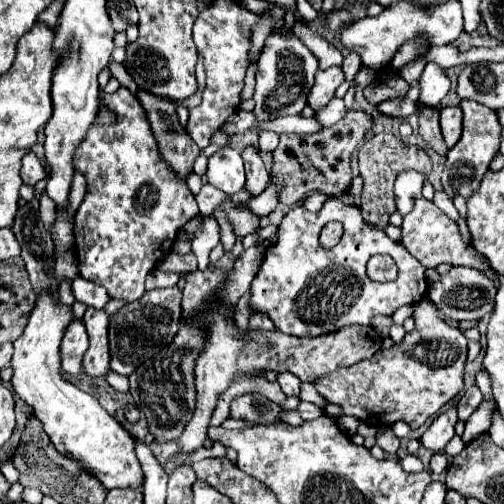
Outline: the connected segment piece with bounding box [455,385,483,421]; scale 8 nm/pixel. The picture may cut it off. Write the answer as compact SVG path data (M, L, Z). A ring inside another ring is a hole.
M476 385L471 386L455 405L457 407L457 417L461 421L467 421L482 401L483 396L479 388Z

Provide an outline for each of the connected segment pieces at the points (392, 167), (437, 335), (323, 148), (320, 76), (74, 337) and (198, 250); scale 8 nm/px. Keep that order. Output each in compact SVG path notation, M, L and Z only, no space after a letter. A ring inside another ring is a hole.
M381 133L381 135L373 135L371 139L365 141L365 145L359 149L359 171L361 177L365 181L363 191L361 191L361 215L369 225L377 225L379 229L385 229L389 215L395 211L395 203L393 203L393 179L397 177L397 171L405 171L405 169L417 169L423 175L431 173L431 159L425 151L417 149L415 145L403 143L401 139L389 135L389 133Z
M427 297L415 303L413 309L415 329L407 333L399 345L379 349L363 363L337 369L313 381L325 403L339 405L341 415L357 417L361 423L373 427L391 427L397 421L405 421L411 429L417 429L463 389L467 361L465 335L441 317ZM375 417L383 423L375 423Z
M351 111L329 129L321 129L311 135L281 135L279 147L273 151L273 169L269 175L269 187L281 185L279 203L295 205L307 197L311 191L325 193L329 197L337 197L349 191L351 187L351 153L357 143L365 137L367 129L371 129L371 117L363 111Z
M329 67L325 71L317 71L315 75L315 85L309 93L309 105L319 111L321 107L325 107L333 97L337 87L345 81L345 73L341 67Z
M81 321L71 323L69 331L65 333L61 341L61 367L67 375L79 375L81 373L81 361L87 351L87 331Z
M201 215L201 227L195 233L195 237L191 239L191 247L193 247L193 255L199 261L199 269L207 269L209 267L209 251L219 243L219 225L215 221L213 215L205 217Z

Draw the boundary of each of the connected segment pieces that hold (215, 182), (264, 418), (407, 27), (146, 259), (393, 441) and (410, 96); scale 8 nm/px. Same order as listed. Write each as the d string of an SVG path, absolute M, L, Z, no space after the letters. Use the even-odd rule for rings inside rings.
M221 147L209 157L207 181L227 195L233 195L245 187L245 169L239 151Z
M261 393L239 395L231 403L231 417L233 419L255 421L257 425L277 421L279 419L279 411L281 411L281 407L277 403L271 403Z
M449 1L449 3L443 3L441 7L435 7L433 11L417 11L417 7L409 7L409 3L395 3L393 7L387 7L377 17L363 17L359 21L349 23L341 31L339 43L347 49L357 51L365 67L377 69L389 63L389 59L393 59L393 51L397 51L397 43L401 43L401 39L409 39L409 35L417 35L417 31L421 31L421 35L429 35L429 43L433 45L455 43L459 35L463 33L461 3Z
M119 87L115 93L103 93L103 105L115 113L117 121L103 125L93 121L87 137L79 143L79 153L73 155L73 167L87 181L87 193L75 215L75 251L79 275L91 283L103 285L111 299L137 301L145 293L145 277L153 271L157 261L169 255L177 231L193 219L199 209L185 179L177 177L159 155L157 139L149 127L145 111L129 89Z
M385 429L385 433L377 437L377 445L379 445L383 451L387 451L387 453L397 453L397 449L399 449L399 439L393 435L391 429Z
M411 85L409 93L405 97L399 97L399 99L389 99L389 101L383 101L377 105L377 109L387 115L387 117L409 117L411 113L415 113L417 109L417 97L419 97L419 85Z

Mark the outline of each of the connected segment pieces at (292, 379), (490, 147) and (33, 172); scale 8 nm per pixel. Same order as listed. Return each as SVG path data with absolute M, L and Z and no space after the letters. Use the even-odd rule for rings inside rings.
M279 373L277 381L279 381L279 385L281 385L281 389L283 389L283 393L285 393L287 397L297 397L297 395L299 395L301 381L299 381L293 373Z
M461 99L461 109L463 109L463 135L457 141L457 145L449 149L445 169L441 173L443 191L451 199L457 195L463 199L469 199L477 191L483 175L489 169L491 159L497 153L497 143L499 143L499 133L501 133L501 125L497 123L497 113L493 109L477 101L469 101L469 99Z
M27 153L23 157L23 167L21 167L21 179L25 185L37 185L41 179L45 179L47 173L41 167L39 159L35 157L35 153Z

